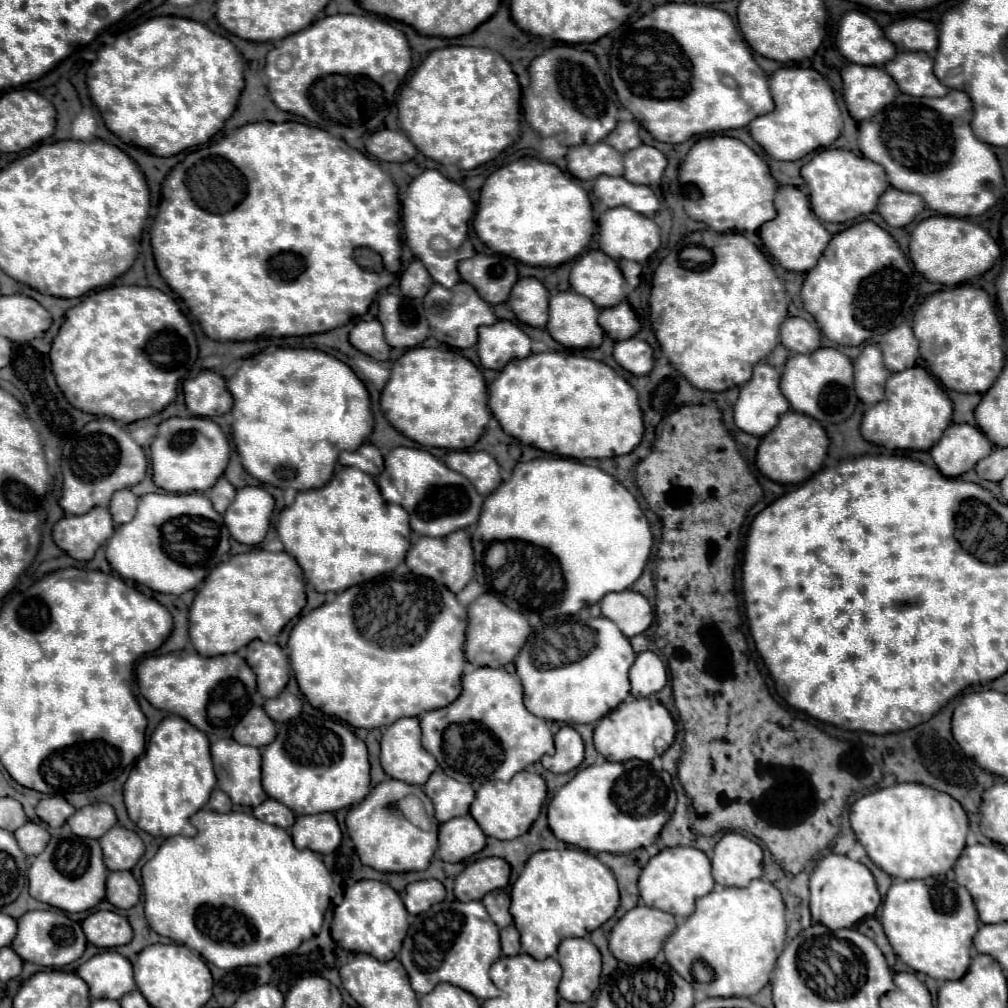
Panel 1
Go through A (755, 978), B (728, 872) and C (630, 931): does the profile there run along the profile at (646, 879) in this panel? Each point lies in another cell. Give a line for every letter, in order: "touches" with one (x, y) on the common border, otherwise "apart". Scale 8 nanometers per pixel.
A: touches (695, 902)
B: touches (711, 871)
C: touches (660, 910)

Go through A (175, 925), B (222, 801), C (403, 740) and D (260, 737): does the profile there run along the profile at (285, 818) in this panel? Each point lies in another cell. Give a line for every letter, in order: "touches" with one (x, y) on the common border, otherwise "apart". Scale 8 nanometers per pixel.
A: touches (267, 822)
B: apart
C: apart
D: apart

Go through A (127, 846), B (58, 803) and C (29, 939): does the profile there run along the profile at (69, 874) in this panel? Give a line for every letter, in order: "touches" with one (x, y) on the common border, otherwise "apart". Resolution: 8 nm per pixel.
A: touches (102, 856)
B: touches (56, 827)
C: touches (59, 909)

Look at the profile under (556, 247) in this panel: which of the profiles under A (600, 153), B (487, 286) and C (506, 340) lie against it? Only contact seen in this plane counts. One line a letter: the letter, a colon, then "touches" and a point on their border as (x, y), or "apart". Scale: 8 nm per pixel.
A: touches (571, 175)
B: touches (507, 255)
C: apart

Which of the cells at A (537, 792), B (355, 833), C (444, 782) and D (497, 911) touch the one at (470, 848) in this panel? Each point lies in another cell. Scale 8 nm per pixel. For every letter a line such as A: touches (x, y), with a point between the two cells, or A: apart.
A: touches (478, 824)
B: touches (437, 840)
C: touches (454, 817)
D: apart

